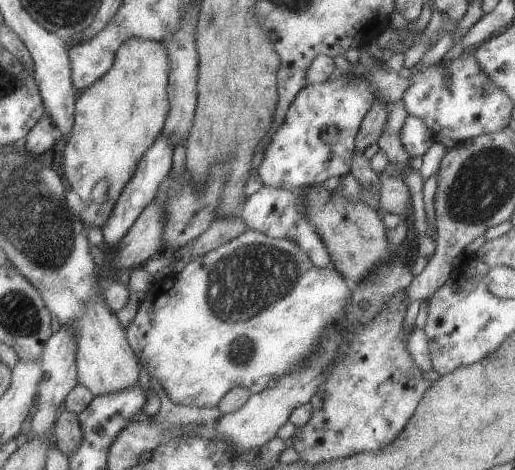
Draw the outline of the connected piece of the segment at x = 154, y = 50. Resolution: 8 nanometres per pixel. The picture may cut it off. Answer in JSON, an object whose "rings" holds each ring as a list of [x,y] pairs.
{"rings":[[[129,38],[118,47],[110,69],[78,94],[62,167],[66,181],[80,198],[82,224],[102,227],[142,155],[161,135],[169,109],[168,71],[168,59],[158,42]]]}

